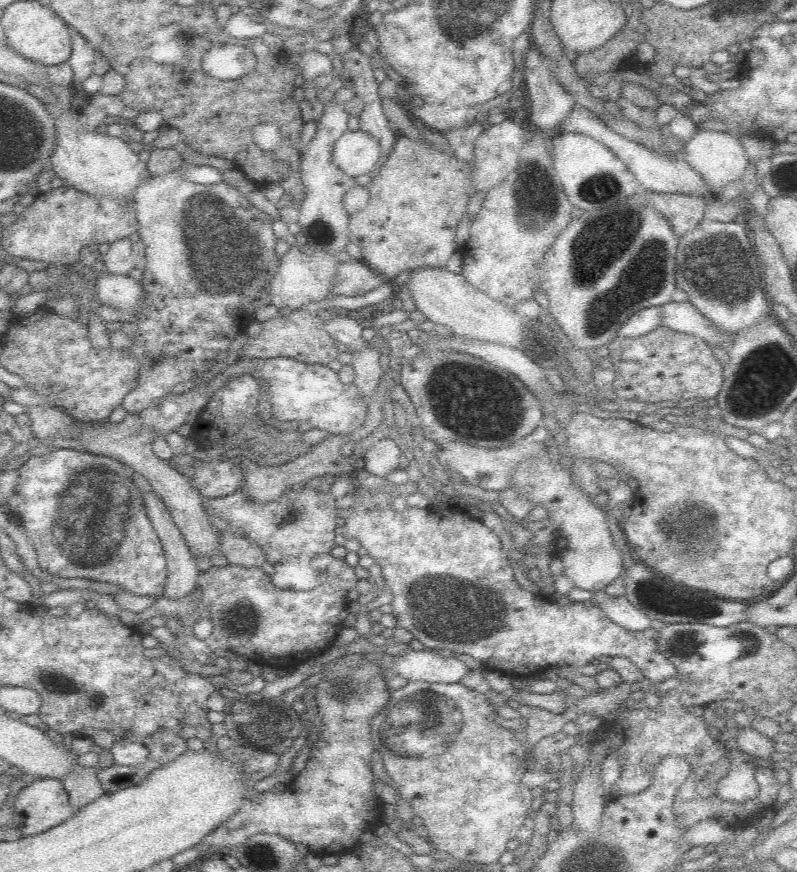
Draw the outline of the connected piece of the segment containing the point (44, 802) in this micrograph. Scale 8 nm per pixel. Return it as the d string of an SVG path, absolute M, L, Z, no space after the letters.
M36 778L27 781L15 798L13 813L12 826L15 826L21 837L42 834L74 814L68 794L58 778Z

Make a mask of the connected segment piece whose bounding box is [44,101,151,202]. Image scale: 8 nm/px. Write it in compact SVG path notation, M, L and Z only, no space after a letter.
M54 101L44 103L44 107L54 119L54 127L57 128L57 142L49 160L54 173L64 180L64 184L78 190L82 188L82 192L94 196L111 196L120 202L131 200L134 190L151 174L138 153L132 151L130 144L106 133L84 131L78 124L77 111L70 111L70 106L68 112L65 106L63 110L63 105Z

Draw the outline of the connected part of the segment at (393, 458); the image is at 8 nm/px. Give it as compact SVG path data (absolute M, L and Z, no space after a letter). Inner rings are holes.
M384 438L384 440L380 440L378 444L374 444L374 446L366 452L364 464L366 464L366 470L368 470L370 474L386 476L386 474L390 474L398 464L404 464L403 455L404 450L398 447L394 440Z

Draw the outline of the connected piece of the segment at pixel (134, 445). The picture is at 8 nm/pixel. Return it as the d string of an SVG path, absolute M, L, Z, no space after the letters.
M128 413L116 423L110 421L100 425L84 423L74 439L80 441L80 451L112 458L132 468L135 476L144 477L151 484L154 493L164 502L166 509L170 511L170 516L180 529L191 553L194 556L209 558L211 554L217 553L220 541L214 531L214 525L210 523L210 516L204 508L203 496L192 486L188 475L178 473L174 466L166 460L160 460L152 451L153 442L164 436L166 434L154 432L151 428L144 426L140 415Z

